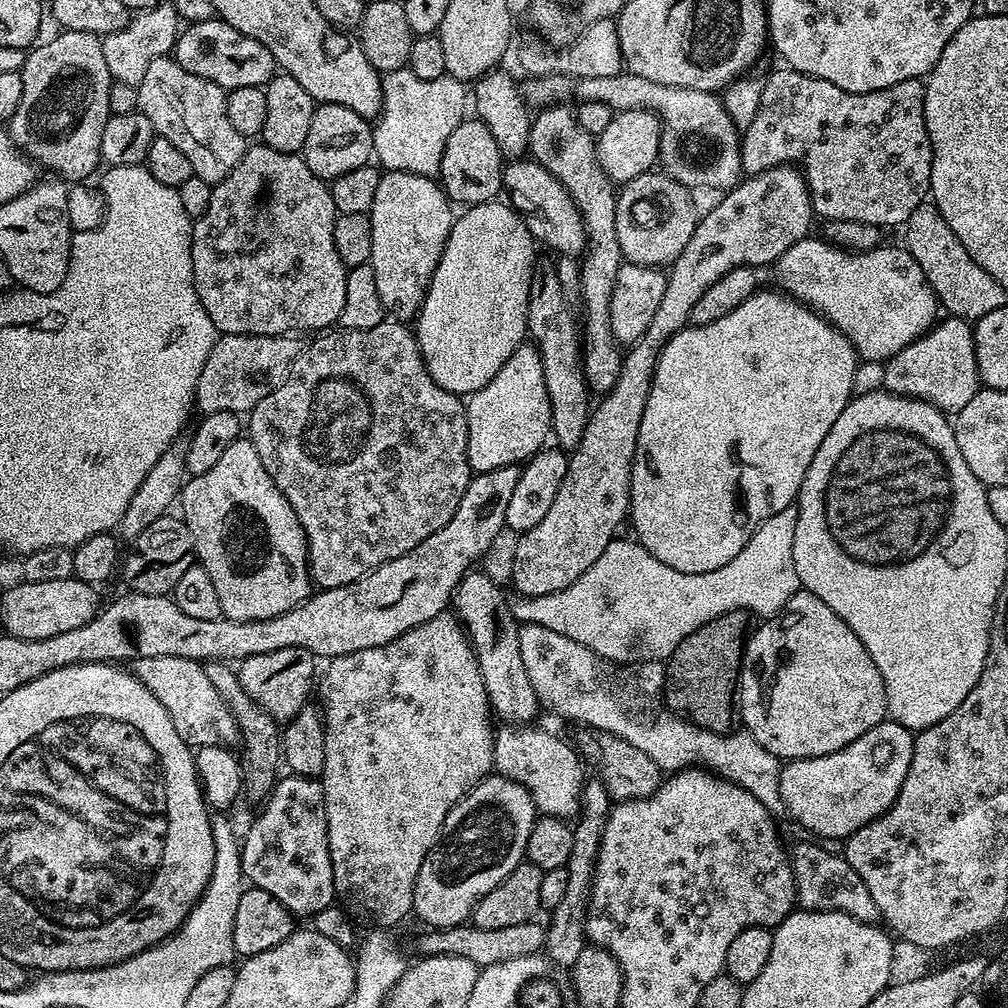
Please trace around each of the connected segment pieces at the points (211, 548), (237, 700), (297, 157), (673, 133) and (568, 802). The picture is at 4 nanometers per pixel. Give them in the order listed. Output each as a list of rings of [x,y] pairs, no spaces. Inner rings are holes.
[[[241,438],[230,442],[222,458],[218,458],[218,466],[210,466],[206,474],[193,476],[185,483],[178,504],[184,507],[184,525],[190,534],[194,534],[197,561],[214,581],[223,619],[258,622],[274,618],[313,595],[314,583],[309,572],[308,542],[303,526],[299,524],[294,506],[290,506],[282,490],[274,486],[274,478],[270,478],[266,466],[262,466],[262,458],[258,458],[258,450],[254,450],[251,440]]]
[[[210,660],[204,664],[206,678],[214,682],[218,694],[222,694],[222,700],[236,719],[236,724],[240,727],[240,739],[242,741],[242,767],[244,769],[244,787],[242,789],[245,797],[263,802],[267,800],[272,787],[276,784],[278,773],[282,768],[282,728],[269,712],[262,710],[240,681],[240,673],[231,663],[223,660]]]
[[[263,142],[256,144],[245,151],[244,157],[222,178],[212,189],[210,206],[206,206],[206,214],[195,217],[192,226],[192,265],[194,266],[194,290],[206,310],[210,314],[210,322],[214,322],[217,333],[229,336],[230,334],[246,334],[247,336],[291,336],[300,332],[320,334],[331,329],[342,314],[342,306],[346,306],[346,278],[348,269],[345,268],[342,258],[338,258],[338,250],[334,250],[334,222],[337,210],[334,206],[331,187],[306,166],[303,155],[295,152],[283,152],[267,148]]]
[[[630,71],[610,78],[584,78],[576,85],[577,97],[580,100],[606,102],[616,112],[625,112],[631,108],[654,110],[656,115],[662,118],[659,167],[682,186],[690,190],[697,190],[696,188],[727,190],[735,188],[741,179],[740,136],[736,123],[730,118],[730,114],[724,108],[723,99],[717,93],[678,86],[662,86],[656,82],[649,82],[646,78],[638,78]],[[687,136],[701,136],[716,147],[716,161],[709,168],[687,164],[680,157],[680,147]]]
[[[500,726],[495,729],[496,745],[492,763],[499,775],[518,782],[525,788],[532,801],[536,803],[537,813],[546,816],[557,816],[559,820],[571,821],[580,811],[580,795],[584,792],[586,775],[584,776],[585,761],[579,751],[571,743],[568,744],[560,736],[547,732],[537,726]]]

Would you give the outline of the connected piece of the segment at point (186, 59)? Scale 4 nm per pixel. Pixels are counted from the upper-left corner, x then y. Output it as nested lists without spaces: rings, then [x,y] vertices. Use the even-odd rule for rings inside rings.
[[[219,18],[189,23],[176,39],[174,58],[182,70],[190,70],[190,74],[198,74],[198,78],[206,78],[225,90],[238,86],[264,88],[278,72],[276,59],[262,42],[234,30],[234,26]]]

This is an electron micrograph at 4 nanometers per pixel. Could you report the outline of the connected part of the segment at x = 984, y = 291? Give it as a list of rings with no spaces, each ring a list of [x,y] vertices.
[[[925,202],[910,214],[910,218],[902,226],[904,232],[903,247],[907,248],[908,253],[922,266],[922,274],[926,274],[928,285],[932,288],[936,296],[939,307],[945,308],[948,316],[956,316],[959,320],[975,322],[981,320],[990,310],[998,310],[1005,307],[1006,293],[1002,286],[962,246],[958,234],[946,226],[946,218],[942,218],[940,211],[935,204]]]

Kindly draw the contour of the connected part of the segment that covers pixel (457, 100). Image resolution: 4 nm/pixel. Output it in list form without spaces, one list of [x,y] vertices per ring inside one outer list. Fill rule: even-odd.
[[[408,67],[382,76],[382,110],[372,129],[375,159],[389,172],[413,172],[433,178],[440,175],[442,150],[446,138],[466,118],[464,112],[465,81],[445,74],[442,78],[418,78]]]

